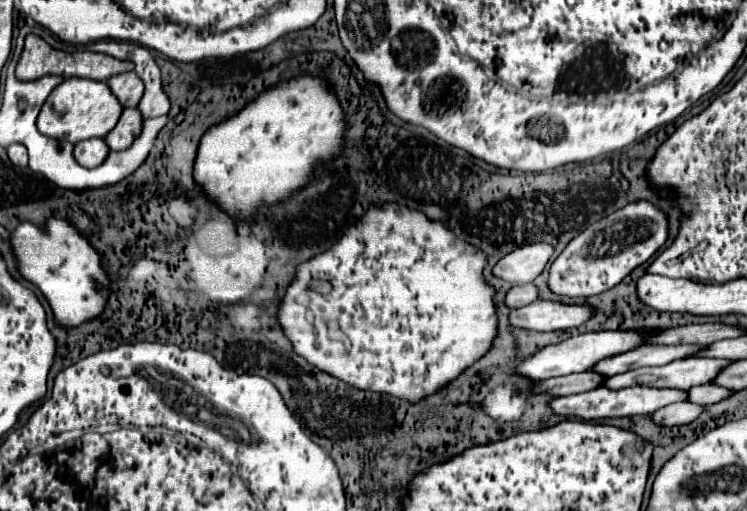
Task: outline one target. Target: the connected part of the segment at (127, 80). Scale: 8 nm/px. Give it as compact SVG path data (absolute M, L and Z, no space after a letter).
M134 71L114 75L106 81L124 107L136 107L144 95L144 83Z

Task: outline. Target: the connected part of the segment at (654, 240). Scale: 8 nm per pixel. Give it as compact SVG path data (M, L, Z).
M650 201L628 203L626 207L602 217L578 237L550 267L550 289L566 297L590 297L604 293L628 277L638 265L646 263L668 239L668 213Z

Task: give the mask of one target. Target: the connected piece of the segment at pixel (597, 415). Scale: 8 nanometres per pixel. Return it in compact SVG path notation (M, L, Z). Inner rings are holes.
M600 387L594 391L586 391L586 393L578 393L578 395L570 395L570 397L556 397L550 407L554 413L558 415L572 415L584 421L592 421L592 419L604 419L604 417L630 417L630 415L646 415L646 413L654 413L670 403L678 403L678 401L686 401L688 395L682 389L656 389L656 387L626 387L626 389L608 389L608 387Z

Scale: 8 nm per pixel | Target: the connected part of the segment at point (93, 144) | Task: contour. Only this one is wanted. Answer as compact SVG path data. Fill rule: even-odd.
M88 139L74 147L76 161L88 169L102 165L104 159L108 157L108 153L110 153L110 149L106 147L106 143L102 139Z

